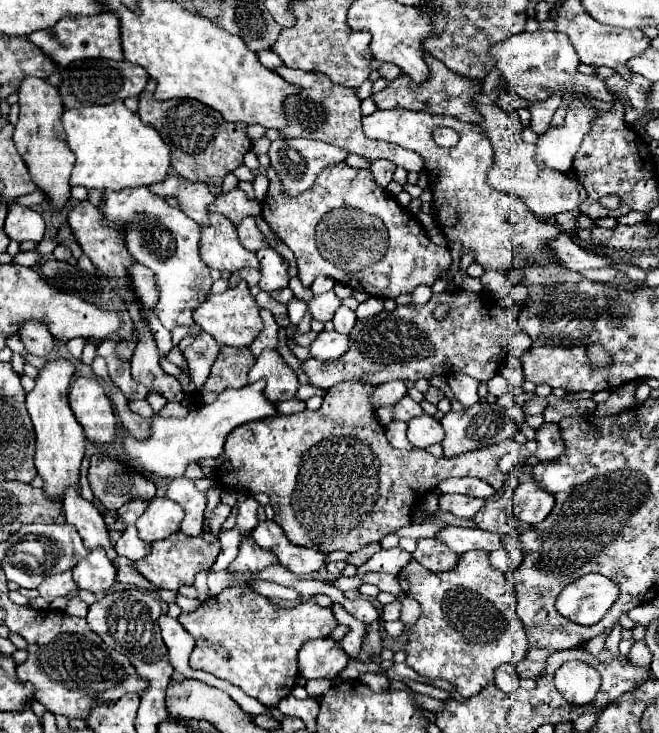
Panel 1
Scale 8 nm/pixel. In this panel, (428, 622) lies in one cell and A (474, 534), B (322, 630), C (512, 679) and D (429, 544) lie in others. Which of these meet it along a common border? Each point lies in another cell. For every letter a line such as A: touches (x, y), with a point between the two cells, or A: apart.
A: touches (475, 550)
B: apart
C: touches (501, 665)
D: touches (434, 571)

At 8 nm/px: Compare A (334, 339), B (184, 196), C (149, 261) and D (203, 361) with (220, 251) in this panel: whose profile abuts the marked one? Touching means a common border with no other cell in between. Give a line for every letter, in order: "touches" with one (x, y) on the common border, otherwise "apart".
A: apart
B: touches (208, 219)
C: touches (198, 250)
D: apart

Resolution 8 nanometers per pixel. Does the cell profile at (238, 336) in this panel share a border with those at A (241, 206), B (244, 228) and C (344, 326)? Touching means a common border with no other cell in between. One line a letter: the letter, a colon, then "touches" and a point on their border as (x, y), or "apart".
A: apart
B: apart
C: apart

